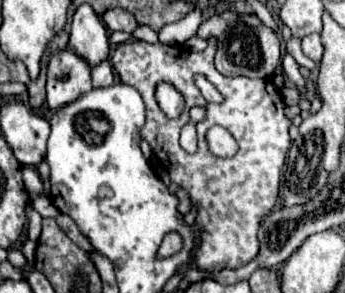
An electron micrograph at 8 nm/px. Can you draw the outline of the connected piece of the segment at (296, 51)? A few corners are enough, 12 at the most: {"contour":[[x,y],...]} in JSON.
{"contour":[[291,37],[286,51],[298,65],[311,71],[316,63],[302,53],[300,39]]}

